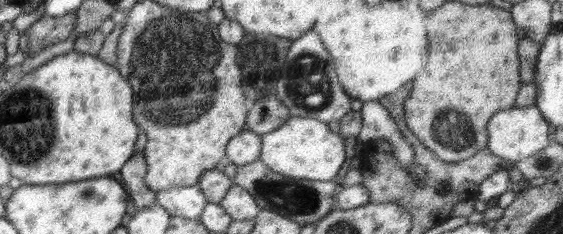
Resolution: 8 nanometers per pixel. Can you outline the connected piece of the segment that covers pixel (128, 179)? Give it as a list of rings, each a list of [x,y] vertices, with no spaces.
[[[134,153],[127,161],[127,164],[121,168],[121,180],[128,193],[131,202],[135,203],[136,211],[145,210],[151,204],[155,204],[156,193],[149,190],[145,184],[145,175],[148,166],[142,153]]]

